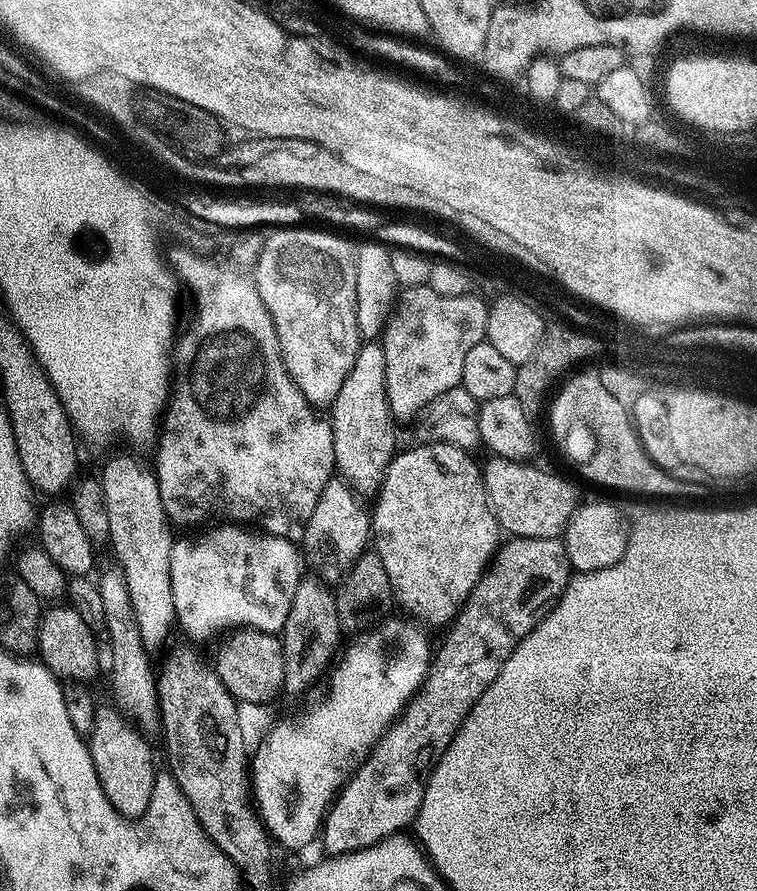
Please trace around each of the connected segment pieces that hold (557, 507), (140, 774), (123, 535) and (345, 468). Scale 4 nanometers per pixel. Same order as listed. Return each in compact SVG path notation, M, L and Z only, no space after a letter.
M492 456L482 464L484 489L496 521L509 537L554 540L563 537L567 523L577 508L576 488L566 477L534 465L532 462Z
M97 707L96 720L86 739L98 782L102 782L102 794L110 800L110 806L127 820L136 820L150 806L150 794L158 775L152 761L152 750L145 737L115 707Z
M116 456L108 465L104 468L104 473L98 476L102 490L104 491L104 501L106 502L106 518L110 521L110 538L108 544L112 552L116 555L119 571L124 574L124 582L126 584L126 590L130 592L130 602L134 608L134 618L136 619L136 629L140 635L140 641L144 644L144 647L148 650L154 650L154 648L160 648L168 640L168 635L171 634L172 628L174 632L174 625L176 624L176 611L174 610L174 590L170 586L170 550L172 549L172 541L174 539L173 525L168 519L168 515L164 513L164 507L162 506L162 498L158 494L158 482L156 481L156 473L151 467L142 468L136 464L135 460L130 456Z
M361 343L354 366L350 374L346 374L346 382L342 382L342 390L330 406L336 472L339 479L360 498L375 497L380 491L384 472L398 451L396 432L392 429L394 418L384 394L384 351L379 343Z

